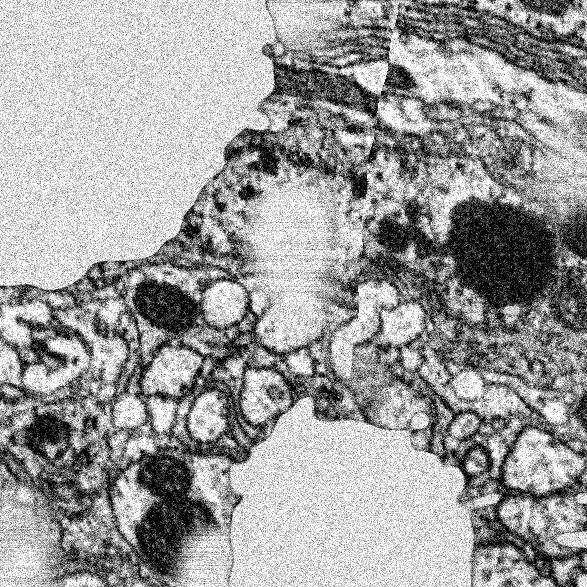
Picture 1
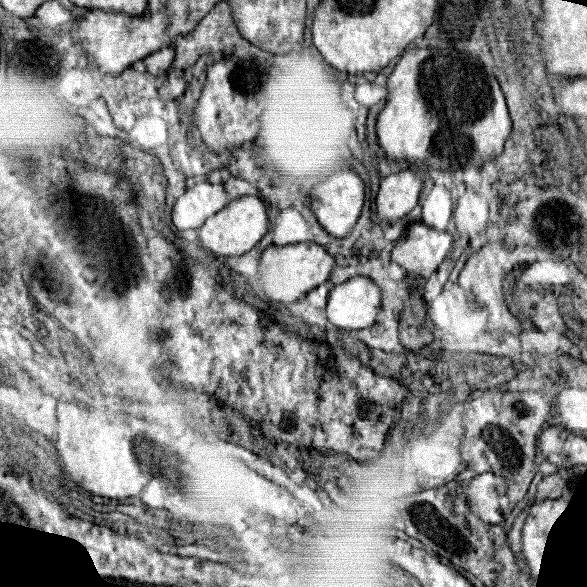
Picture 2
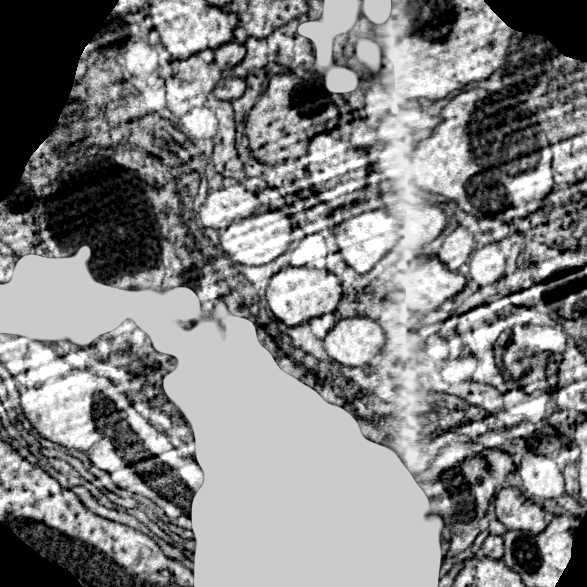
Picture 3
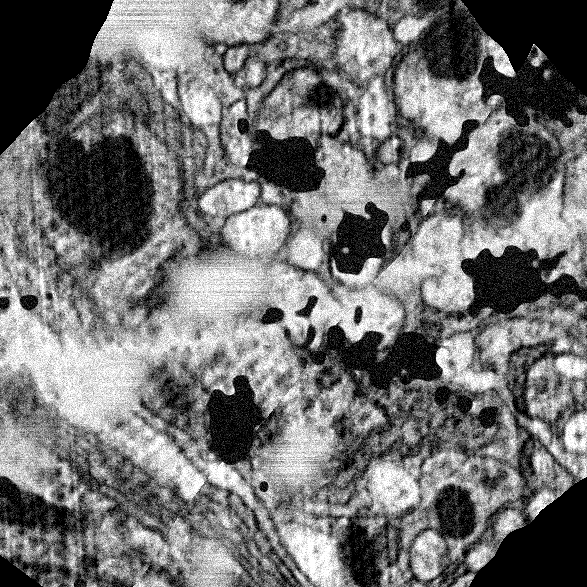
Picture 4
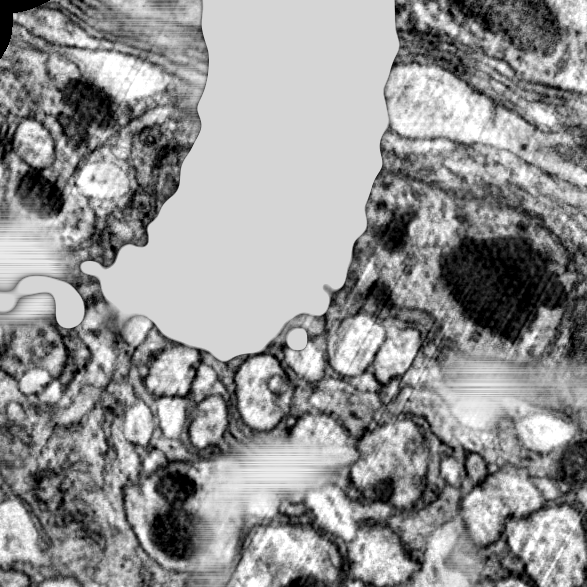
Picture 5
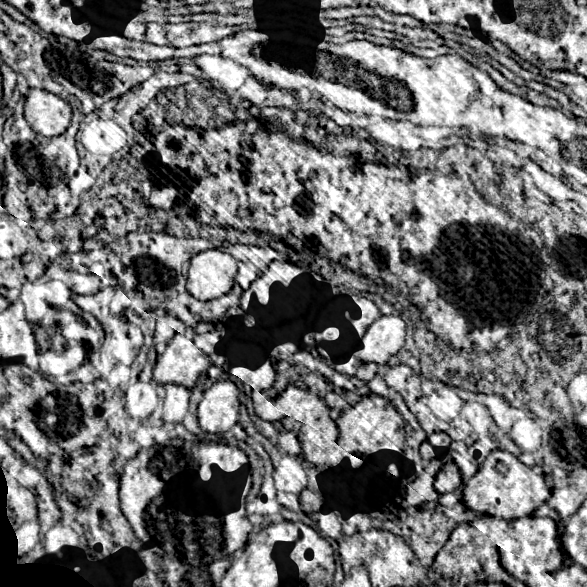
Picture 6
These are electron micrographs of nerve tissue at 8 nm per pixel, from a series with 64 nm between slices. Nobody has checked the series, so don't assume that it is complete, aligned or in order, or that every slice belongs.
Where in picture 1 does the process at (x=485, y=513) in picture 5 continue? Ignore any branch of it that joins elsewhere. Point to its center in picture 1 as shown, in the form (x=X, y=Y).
(x=540, y=465)

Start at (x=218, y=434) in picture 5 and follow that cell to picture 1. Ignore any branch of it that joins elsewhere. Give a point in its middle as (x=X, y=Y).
(x=207, y=419)

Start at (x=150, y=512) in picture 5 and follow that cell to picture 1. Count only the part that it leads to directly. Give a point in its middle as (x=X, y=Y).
(x=179, y=510)

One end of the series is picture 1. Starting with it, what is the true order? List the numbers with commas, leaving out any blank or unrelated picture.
1, 6, 3, 2, 4, 5

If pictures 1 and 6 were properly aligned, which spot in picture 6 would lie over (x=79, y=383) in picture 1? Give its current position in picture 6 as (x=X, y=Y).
(x=93, y=364)

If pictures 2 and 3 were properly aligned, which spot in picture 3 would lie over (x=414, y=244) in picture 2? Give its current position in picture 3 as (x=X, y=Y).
(x=421, y=275)

